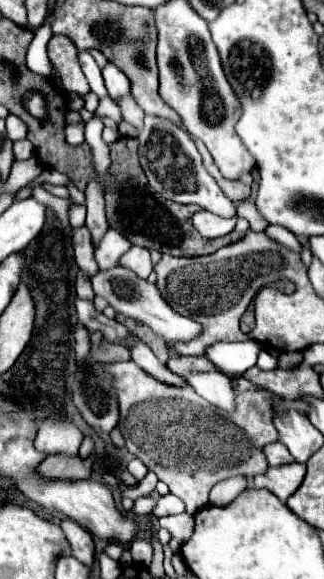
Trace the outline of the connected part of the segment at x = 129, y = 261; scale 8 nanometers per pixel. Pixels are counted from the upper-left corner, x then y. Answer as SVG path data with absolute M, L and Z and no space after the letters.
M131 246L131 250L127 250L127 252L119 258L119 266L133 270L133 272L137 274L137 278L141 278L141 280L149 278L151 270L153 270L149 252L147 252L145 248L141 248L141 246Z

